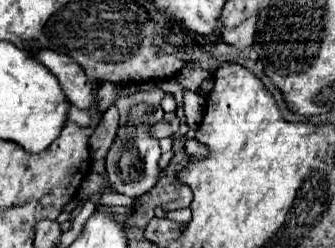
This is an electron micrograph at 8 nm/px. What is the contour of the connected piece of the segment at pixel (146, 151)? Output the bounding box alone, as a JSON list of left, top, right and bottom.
[105,104,163,198]

